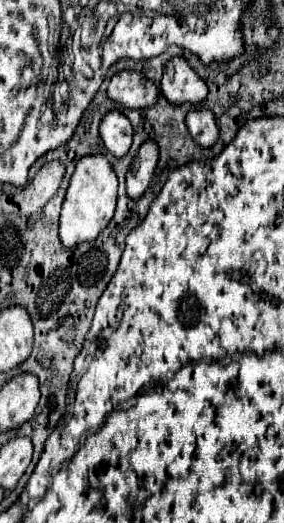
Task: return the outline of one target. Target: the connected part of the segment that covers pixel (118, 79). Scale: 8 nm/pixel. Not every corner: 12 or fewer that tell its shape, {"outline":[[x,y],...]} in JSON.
{"outline":[[118,71],[108,97],[130,109],[156,103],[158,87],[136,71]]}

